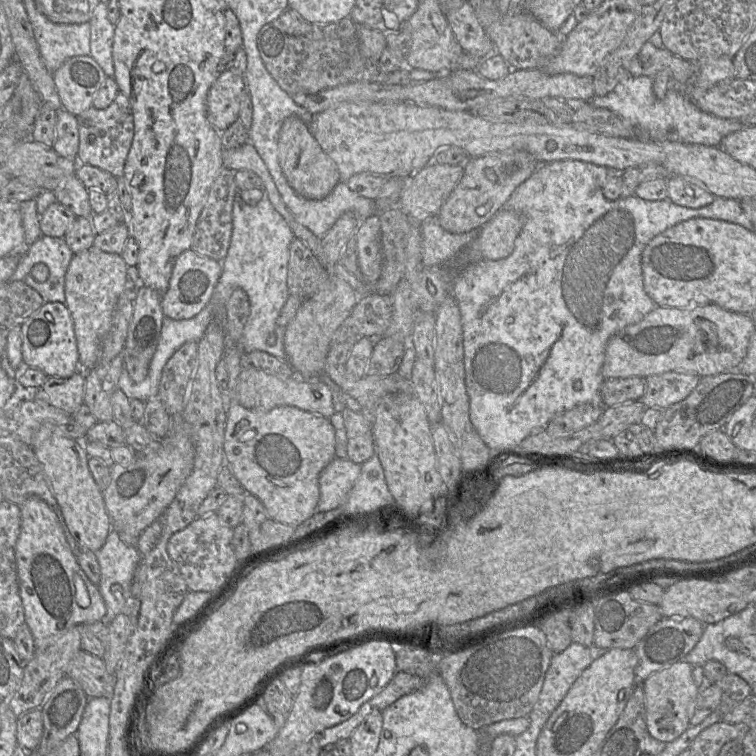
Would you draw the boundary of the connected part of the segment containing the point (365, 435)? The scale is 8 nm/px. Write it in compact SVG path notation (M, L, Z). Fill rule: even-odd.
M345 408L341 414L347 433L348 459L363 464L375 454L371 424L360 412Z

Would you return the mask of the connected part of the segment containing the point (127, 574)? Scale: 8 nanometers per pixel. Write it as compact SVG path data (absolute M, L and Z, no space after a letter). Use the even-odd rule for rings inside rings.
M115 530L109 532L104 545L94 553L101 574L97 587L106 606L106 614L101 621L108 625L118 614L126 612L128 609L128 601L131 600L131 585L135 575L135 570L139 565L142 556L136 546L130 546L124 543ZM115 584L121 585L122 587L122 599L116 599L111 592L111 587Z

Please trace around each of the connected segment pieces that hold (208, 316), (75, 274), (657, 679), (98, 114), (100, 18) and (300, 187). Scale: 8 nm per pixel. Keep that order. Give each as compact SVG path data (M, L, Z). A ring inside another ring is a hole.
M265 190L262 199L255 206L246 204L237 193L233 202L232 219L233 231L230 246L226 257L221 262L222 273L210 302L191 319L174 320L164 317L157 348L150 361L146 379L140 383L134 382L125 368L120 375L118 387L130 400L138 399L147 402L157 398L162 371L166 363L185 343L199 342L215 318L218 317L224 326L227 302L238 288L244 290L249 297L250 315L239 341L228 346L236 346L246 354L262 351L288 362L284 348L285 327L278 326L276 320L290 295L287 287L289 246L295 235L282 215L273 207ZM273 333L276 335L276 342L274 346L269 346L267 338Z
M91 247L74 254L65 276L65 305L73 324L79 354L79 366L90 371L99 361L101 341L109 332L118 299L127 282L127 264L119 254Z
M677 661L651 674L642 682L645 693L647 731L653 738L668 743L690 727L690 719L700 692L700 688L694 682L692 669L693 666L688 662Z
M119 91L107 108L96 109L91 106L76 117L79 130L79 164L100 168L116 178L123 177L125 162L134 137L134 117L128 98Z
M98 3L89 23L91 28L90 56L100 65L107 77L114 77L112 48L115 25L108 19L107 3Z
M297 116L284 120L278 137L278 153L280 166L289 185L305 198L323 199L341 180L335 162L321 149L309 125Z

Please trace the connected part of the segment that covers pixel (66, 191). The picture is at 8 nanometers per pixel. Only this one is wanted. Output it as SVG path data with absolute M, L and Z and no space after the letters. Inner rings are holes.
M76 175L62 181L52 192L57 202L67 207L77 217L91 218L94 214L89 202L89 190Z

